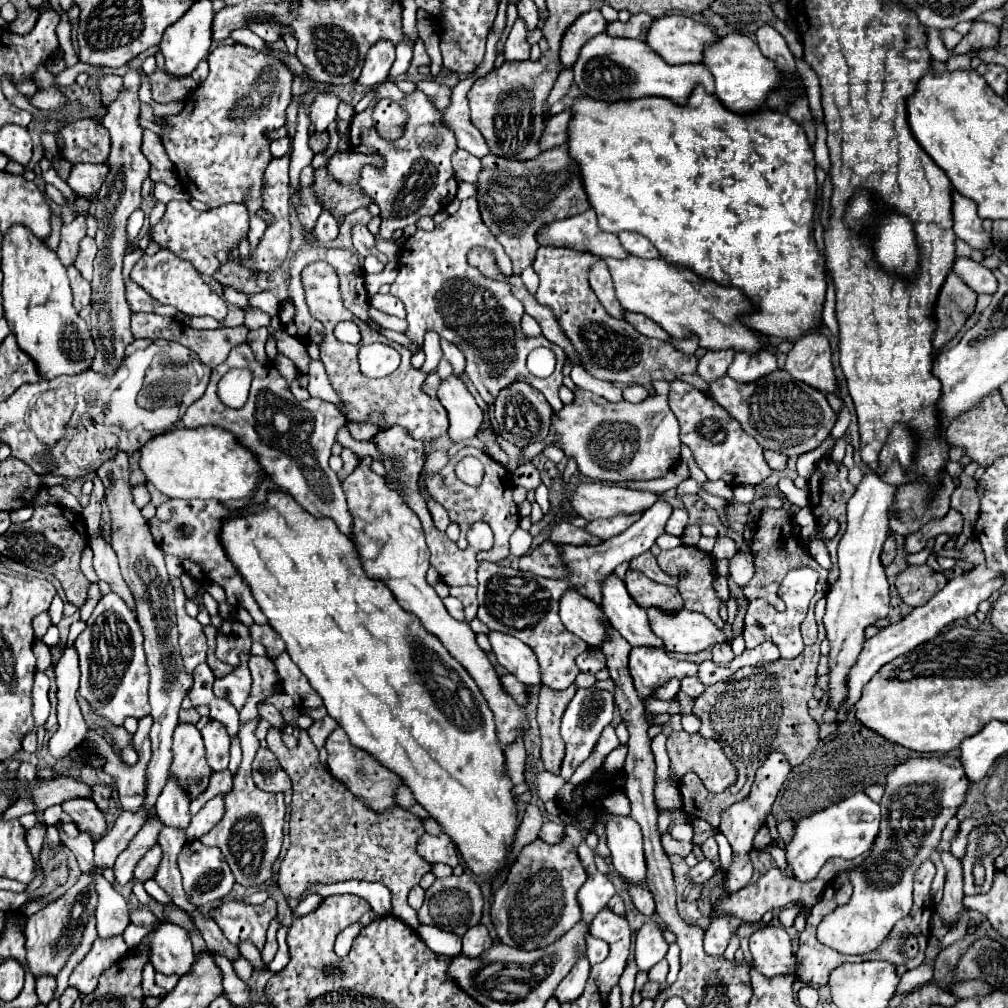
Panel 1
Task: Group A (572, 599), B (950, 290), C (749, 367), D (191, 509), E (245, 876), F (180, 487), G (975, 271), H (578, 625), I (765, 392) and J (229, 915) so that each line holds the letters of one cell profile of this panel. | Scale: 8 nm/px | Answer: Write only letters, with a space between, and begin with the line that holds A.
A H
B
C
D
E
F
G
I
J

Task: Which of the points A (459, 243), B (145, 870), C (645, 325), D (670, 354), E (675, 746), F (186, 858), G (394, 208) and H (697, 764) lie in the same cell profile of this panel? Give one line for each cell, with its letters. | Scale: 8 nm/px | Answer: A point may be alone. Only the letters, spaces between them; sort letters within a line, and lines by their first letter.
A
B
C
D
E H
F
G

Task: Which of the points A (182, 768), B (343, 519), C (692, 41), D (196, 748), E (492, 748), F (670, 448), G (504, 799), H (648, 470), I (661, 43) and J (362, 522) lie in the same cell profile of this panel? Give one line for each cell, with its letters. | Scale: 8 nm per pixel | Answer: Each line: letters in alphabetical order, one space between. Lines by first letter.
A D
B
C I
E G
F H
J

